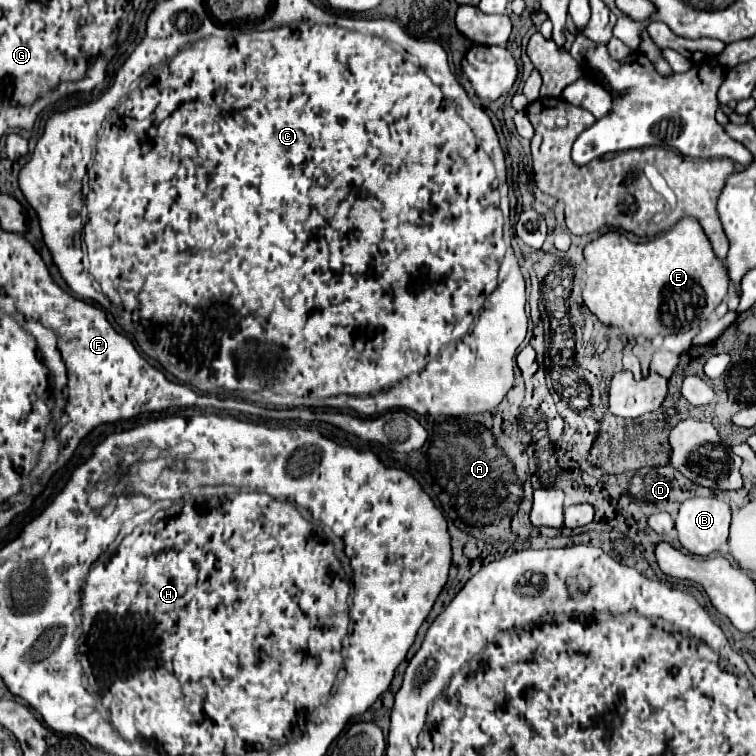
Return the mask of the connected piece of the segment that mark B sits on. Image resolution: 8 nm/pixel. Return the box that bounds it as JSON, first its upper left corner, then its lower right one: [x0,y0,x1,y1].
[676,498,730,556]

